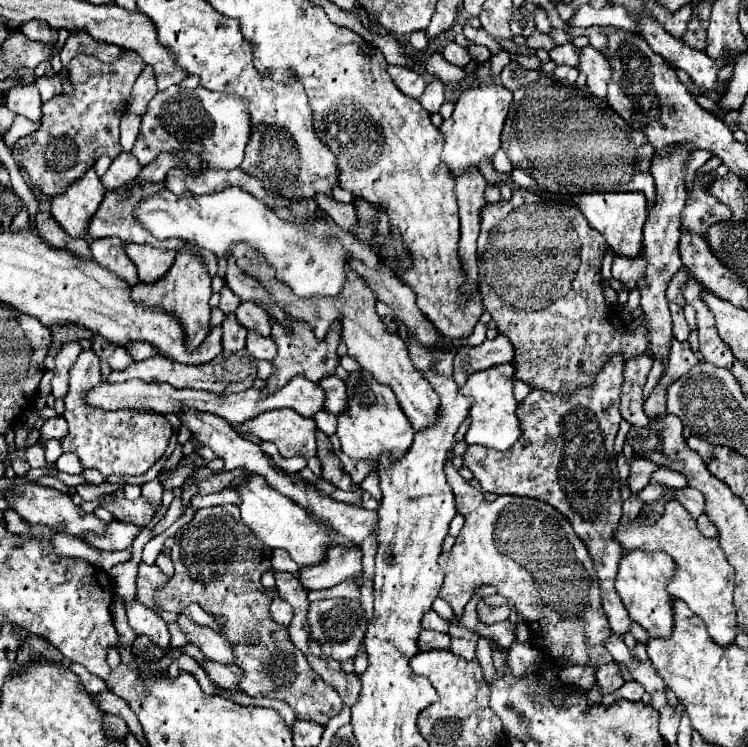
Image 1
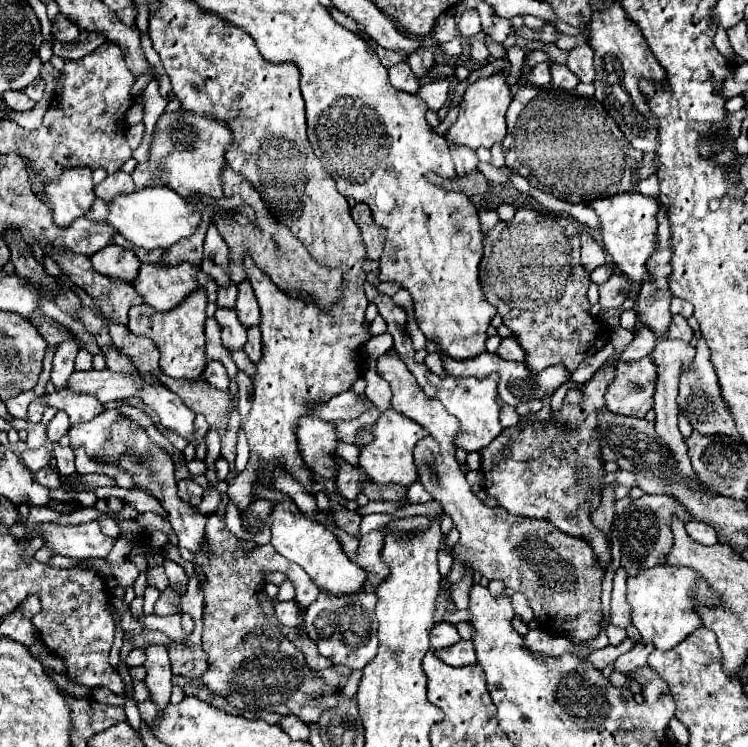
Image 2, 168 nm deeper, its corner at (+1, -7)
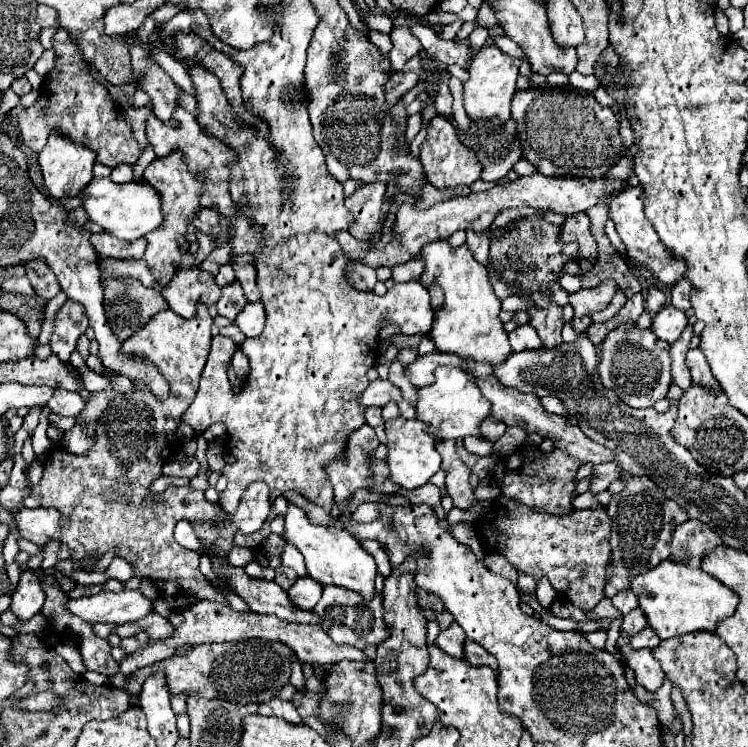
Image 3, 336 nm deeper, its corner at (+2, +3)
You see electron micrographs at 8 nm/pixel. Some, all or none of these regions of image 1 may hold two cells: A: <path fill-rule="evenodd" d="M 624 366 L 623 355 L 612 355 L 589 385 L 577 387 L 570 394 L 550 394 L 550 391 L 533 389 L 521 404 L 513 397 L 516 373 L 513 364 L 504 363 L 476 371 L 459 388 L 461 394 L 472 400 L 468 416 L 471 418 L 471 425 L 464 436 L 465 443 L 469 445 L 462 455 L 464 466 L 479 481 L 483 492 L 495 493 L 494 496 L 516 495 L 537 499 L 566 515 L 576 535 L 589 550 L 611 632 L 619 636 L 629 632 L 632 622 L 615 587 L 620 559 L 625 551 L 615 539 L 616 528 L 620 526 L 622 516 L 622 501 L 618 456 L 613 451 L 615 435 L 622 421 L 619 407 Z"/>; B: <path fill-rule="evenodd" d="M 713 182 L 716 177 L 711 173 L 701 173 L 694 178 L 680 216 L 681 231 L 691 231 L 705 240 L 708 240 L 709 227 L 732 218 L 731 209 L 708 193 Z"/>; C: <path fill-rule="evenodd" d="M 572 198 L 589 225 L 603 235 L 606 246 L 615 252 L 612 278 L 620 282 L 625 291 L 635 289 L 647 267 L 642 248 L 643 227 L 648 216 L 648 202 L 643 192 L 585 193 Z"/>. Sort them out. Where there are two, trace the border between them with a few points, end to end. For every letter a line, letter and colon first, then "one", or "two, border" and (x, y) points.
A: two, border (520, 404), (516, 413), (521, 436), (512, 445), (505, 450), (476, 443), (469, 445)
B: one
C: two, border (642, 252), (633, 257), (615, 254)

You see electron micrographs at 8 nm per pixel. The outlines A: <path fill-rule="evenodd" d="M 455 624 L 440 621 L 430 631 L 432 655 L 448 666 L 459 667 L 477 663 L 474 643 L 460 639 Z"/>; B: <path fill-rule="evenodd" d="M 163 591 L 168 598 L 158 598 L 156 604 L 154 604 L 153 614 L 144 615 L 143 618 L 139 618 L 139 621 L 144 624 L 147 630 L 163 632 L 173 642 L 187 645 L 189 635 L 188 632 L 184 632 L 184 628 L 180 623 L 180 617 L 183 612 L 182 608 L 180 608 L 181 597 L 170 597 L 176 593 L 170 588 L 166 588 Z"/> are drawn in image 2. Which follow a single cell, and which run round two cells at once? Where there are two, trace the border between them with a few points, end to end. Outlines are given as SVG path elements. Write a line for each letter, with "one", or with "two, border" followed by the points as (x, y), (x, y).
A: two, border (460, 639), (451, 645), (432, 650)
B: two, border (153, 613), (162, 616), (173, 613), (180, 614)

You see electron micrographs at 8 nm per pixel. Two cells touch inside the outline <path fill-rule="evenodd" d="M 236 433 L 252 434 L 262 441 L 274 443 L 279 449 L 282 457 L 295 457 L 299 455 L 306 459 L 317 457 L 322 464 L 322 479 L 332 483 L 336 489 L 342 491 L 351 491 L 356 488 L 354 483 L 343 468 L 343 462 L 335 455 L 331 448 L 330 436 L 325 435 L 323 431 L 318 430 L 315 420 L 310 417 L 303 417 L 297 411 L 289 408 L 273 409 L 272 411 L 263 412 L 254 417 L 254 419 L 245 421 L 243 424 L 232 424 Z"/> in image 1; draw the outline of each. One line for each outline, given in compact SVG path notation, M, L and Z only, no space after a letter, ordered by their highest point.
M289 408L273 409L272 411L263 412L254 417L254 419L245 421L243 424L232 424L236 433L252 434L262 441L274 443L279 449L282 457L295 457L299 455L306 459L316 457L317 455L317 438L318 431L315 420L310 417L303 417L297 411Z
M316 431L317 438L317 455L316 457L322 464L322 479L332 483L336 489L342 491L351 491L356 488L354 483L343 468L343 462L335 455L333 448L331 448L330 436L325 435L323 431Z

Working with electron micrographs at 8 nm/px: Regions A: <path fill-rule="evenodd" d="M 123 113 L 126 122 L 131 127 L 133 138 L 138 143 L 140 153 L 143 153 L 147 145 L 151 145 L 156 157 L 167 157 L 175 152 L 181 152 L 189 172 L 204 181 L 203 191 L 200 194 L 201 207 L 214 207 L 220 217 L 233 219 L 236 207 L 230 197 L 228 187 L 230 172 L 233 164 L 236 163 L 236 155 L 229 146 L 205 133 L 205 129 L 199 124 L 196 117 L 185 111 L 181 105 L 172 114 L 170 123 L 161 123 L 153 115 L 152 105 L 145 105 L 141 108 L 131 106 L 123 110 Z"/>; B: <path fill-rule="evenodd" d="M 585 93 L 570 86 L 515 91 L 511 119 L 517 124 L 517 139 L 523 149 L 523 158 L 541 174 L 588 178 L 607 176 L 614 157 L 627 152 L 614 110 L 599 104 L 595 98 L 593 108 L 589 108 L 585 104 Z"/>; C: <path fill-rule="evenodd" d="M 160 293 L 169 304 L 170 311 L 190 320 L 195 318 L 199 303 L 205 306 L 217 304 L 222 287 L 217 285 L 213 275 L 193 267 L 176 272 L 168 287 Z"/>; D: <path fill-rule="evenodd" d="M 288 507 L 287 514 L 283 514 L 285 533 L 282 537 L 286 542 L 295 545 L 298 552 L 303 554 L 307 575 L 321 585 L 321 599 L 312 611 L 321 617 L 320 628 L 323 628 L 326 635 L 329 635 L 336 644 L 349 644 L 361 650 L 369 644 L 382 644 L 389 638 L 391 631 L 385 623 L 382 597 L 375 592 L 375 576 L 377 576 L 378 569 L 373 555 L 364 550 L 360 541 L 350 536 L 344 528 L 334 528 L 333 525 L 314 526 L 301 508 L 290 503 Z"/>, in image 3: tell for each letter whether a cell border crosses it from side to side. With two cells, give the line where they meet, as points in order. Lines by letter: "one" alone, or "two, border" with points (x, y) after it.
A: two, border (152, 114), (144, 120), (144, 131), (148, 144)
B: one
C: one
D: two, border (321, 587), (327, 584), (344, 587), (348, 590), (356, 591), (366, 600), (376, 595)

